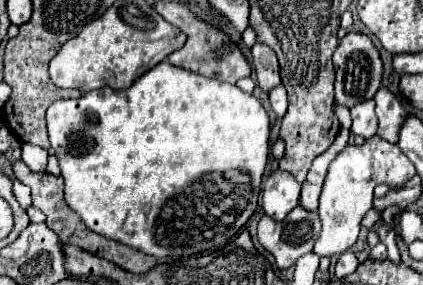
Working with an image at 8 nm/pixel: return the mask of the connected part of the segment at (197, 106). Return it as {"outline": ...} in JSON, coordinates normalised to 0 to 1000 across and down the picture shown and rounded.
{"outline":[[[392,211],[374,232],[340,253],[307,309],[298,316],[265,316],[265,309],[236,309],[217,316],[208,330],[194,330],[184,351],[137,351],[128,358],[109,393],[113,428],[113,477],[118,512],[128,519],[128,540],[137,554],[147,625],[151,625],[151,688],[161,723],[194,765],[194,779],[208,793],[208,807],[241,821],[251,835],[265,835],[274,849],[293,849],[298,863],[312,863],[322,877],[340,877],[345,891],[364,905],[444,905],[454,891],[482,891],[492,877],[511,877],[525,856],[534,856],[544,835],[553,835],[610,716],[615,681],[615,639],[624,611],[624,582],[634,568],[634,484],[638,484],[638,421],[629,386],[619,379],[615,351],[596,330],[572,323],[563,302],[530,295],[506,274],[468,267],[449,246],[416,239],[397,225]]]}

